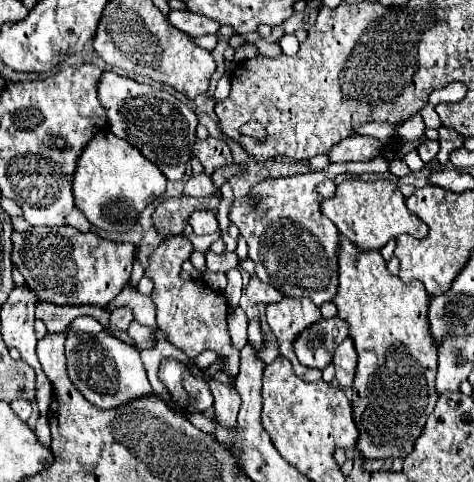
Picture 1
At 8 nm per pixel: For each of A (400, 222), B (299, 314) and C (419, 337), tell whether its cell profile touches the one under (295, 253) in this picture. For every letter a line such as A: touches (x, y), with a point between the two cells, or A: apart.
A: touches (328, 218)
B: touches (304, 297)
C: touches (338, 268)

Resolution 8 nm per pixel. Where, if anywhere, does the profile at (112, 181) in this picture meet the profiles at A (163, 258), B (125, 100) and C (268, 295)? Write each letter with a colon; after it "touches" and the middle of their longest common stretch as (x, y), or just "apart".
A: apart
B: touches (139, 151)
C: apart

